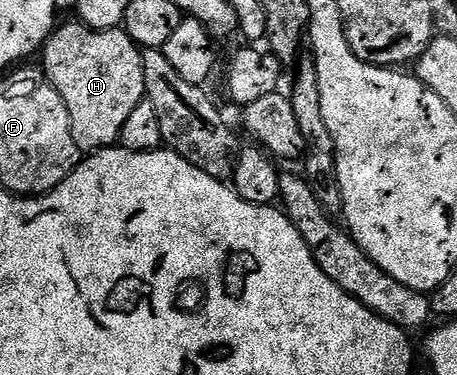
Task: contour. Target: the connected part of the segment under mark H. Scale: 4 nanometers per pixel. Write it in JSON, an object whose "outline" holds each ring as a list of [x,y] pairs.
{"outline":[[[74,24],[74,26],[58,25],[53,33],[49,35],[49,39],[40,51],[39,58],[45,61],[43,65],[43,73],[49,79],[49,83],[55,88],[55,92],[59,92],[59,96],[63,96],[63,104],[67,104],[67,116],[71,116],[71,136],[75,136],[75,144],[78,151],[96,152],[98,150],[108,150],[118,145],[121,137],[121,129],[127,120],[127,116],[131,116],[134,108],[139,108],[139,104],[146,101],[145,97],[145,81],[143,80],[143,60],[141,59],[142,51],[136,42],[131,40],[131,36],[123,28],[116,30],[92,30],[90,26],[82,26]]]}

